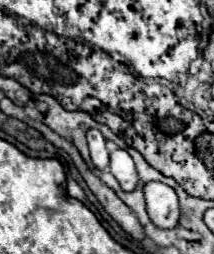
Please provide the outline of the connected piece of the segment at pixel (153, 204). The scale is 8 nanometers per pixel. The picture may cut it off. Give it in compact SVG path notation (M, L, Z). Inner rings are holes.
M161 182L143 186L147 214L157 228L175 228L179 222L179 200L173 188Z

